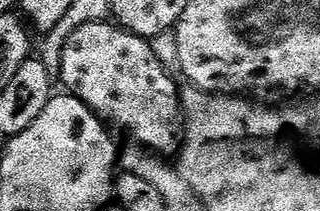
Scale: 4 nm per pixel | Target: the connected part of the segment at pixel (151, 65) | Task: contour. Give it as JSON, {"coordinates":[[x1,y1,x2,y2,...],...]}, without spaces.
{"coordinates":[[100,22,81,25,67,38,59,80,65,83,66,93,78,96,106,125,122,128,133,139,130,141,154,154,173,158,183,143,183,113,179,84,169,77,169,72,146,37,136,36,113,22]]}

